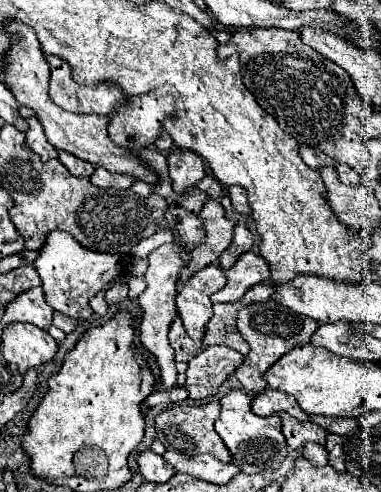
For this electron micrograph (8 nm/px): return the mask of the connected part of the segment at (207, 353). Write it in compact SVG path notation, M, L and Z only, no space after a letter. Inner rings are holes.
M210 346L188 362L186 390L190 398L202 400L218 392L220 384L244 362L244 356L228 346Z

